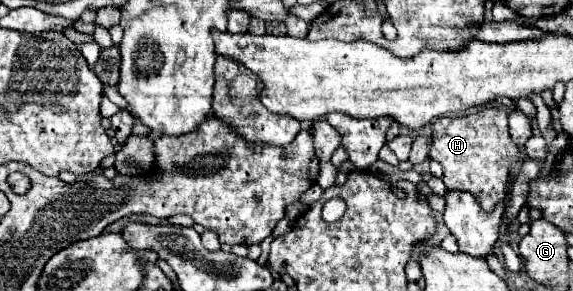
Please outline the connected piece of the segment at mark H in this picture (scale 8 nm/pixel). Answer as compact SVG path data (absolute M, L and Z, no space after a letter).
M485 106L469 116L439 118L433 122L433 146L431 158L443 166L443 182L449 190L465 190L475 196L486 212L492 212L496 204L507 196L507 184L511 170L523 164L519 146L511 140L507 128L507 110Z

